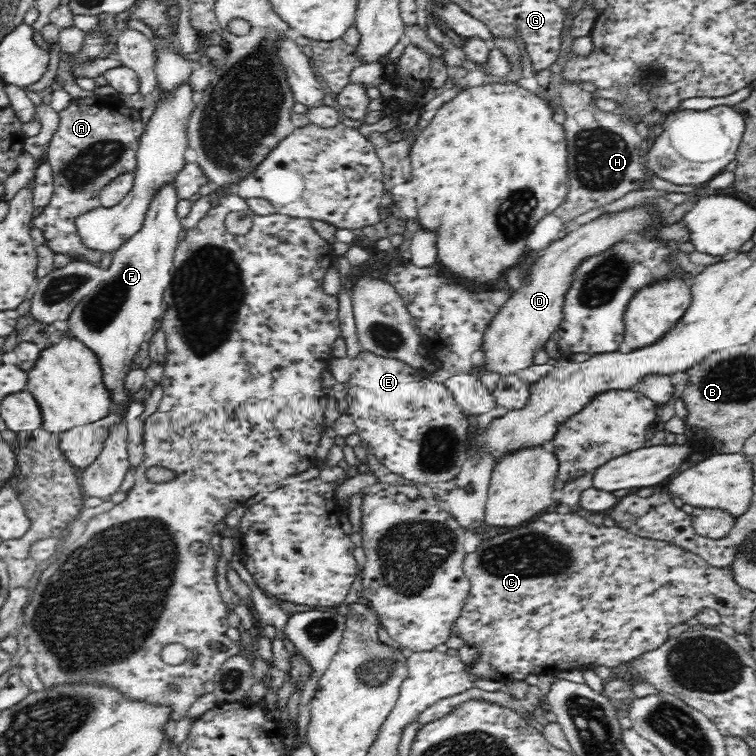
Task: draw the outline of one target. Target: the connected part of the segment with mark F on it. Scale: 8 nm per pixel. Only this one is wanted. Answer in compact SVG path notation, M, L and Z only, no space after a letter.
M173 182L166 184L162 191L159 191L153 202L146 210L146 218L140 230L129 238L122 246L118 247L112 253L111 264L105 270L105 277L98 283L95 289L92 289L88 295L79 300L74 307L73 313L67 318L68 331L66 335L82 342L87 346L98 359L99 368L102 371L102 382L107 392L110 393L111 406L114 410L123 410L127 412L128 407L133 402L128 389L126 389L126 374L129 374L135 365L134 356L137 356L142 342L146 340L146 333L151 330L157 330L156 320L160 320L162 312L162 298L164 298L164 284L168 278L168 272L172 268L173 254L180 240L181 227L180 218L176 215L176 205L180 200L176 195L176 186Z

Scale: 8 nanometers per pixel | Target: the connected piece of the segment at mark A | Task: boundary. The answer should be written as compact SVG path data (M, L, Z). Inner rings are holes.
M116 96L80 97L73 100L58 114L60 116L59 128L46 146L47 162L50 163L53 172L53 196L50 204L37 211L32 226L42 231L45 238L44 244L48 245L56 254L66 254L66 256L70 256L71 260L87 262L99 267L102 253L90 249L82 243L82 239L76 231L76 218L101 205L99 195L106 184L110 184L119 174L135 170L136 153L139 140L144 134L146 122L141 118L138 110L126 107Z

